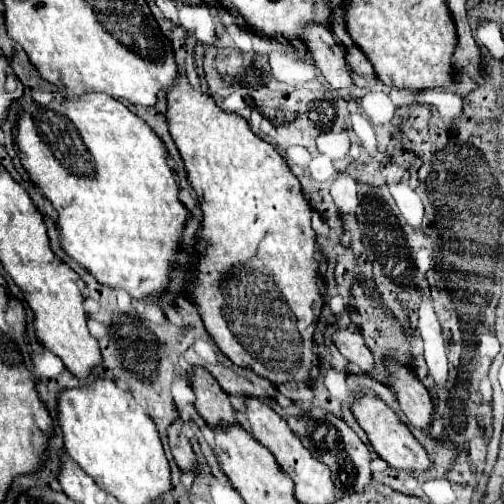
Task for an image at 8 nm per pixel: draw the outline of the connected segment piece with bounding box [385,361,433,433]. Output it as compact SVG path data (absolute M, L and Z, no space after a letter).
M385 361L391 369L391 389L407 415L409 423L425 433L431 433L431 421L433 421L433 399L429 395L429 389L415 379L415 375L393 361Z

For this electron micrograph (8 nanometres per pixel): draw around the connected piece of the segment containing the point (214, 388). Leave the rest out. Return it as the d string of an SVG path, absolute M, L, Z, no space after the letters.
M197 367L195 377L191 379L191 389L197 395L197 411L209 427L219 427L219 423L237 423L229 395L209 371Z

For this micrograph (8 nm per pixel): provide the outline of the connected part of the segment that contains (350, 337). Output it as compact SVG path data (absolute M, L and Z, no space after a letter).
M337 331L333 335L333 341L339 347L341 355L349 363L357 365L363 373L373 371L373 367L375 367L373 353L369 351L369 347L365 345L365 341L363 341L363 337L359 333L353 333L353 331Z

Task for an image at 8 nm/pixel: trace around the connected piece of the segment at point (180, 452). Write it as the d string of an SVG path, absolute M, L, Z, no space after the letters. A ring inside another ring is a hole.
M181 419L175 421L175 423L169 427L171 453L173 453L175 463L177 463L181 469L197 475L197 457L195 457L195 453L193 453L193 447L191 447L189 439L183 435L181 427L183 427L183 421L181 421Z

